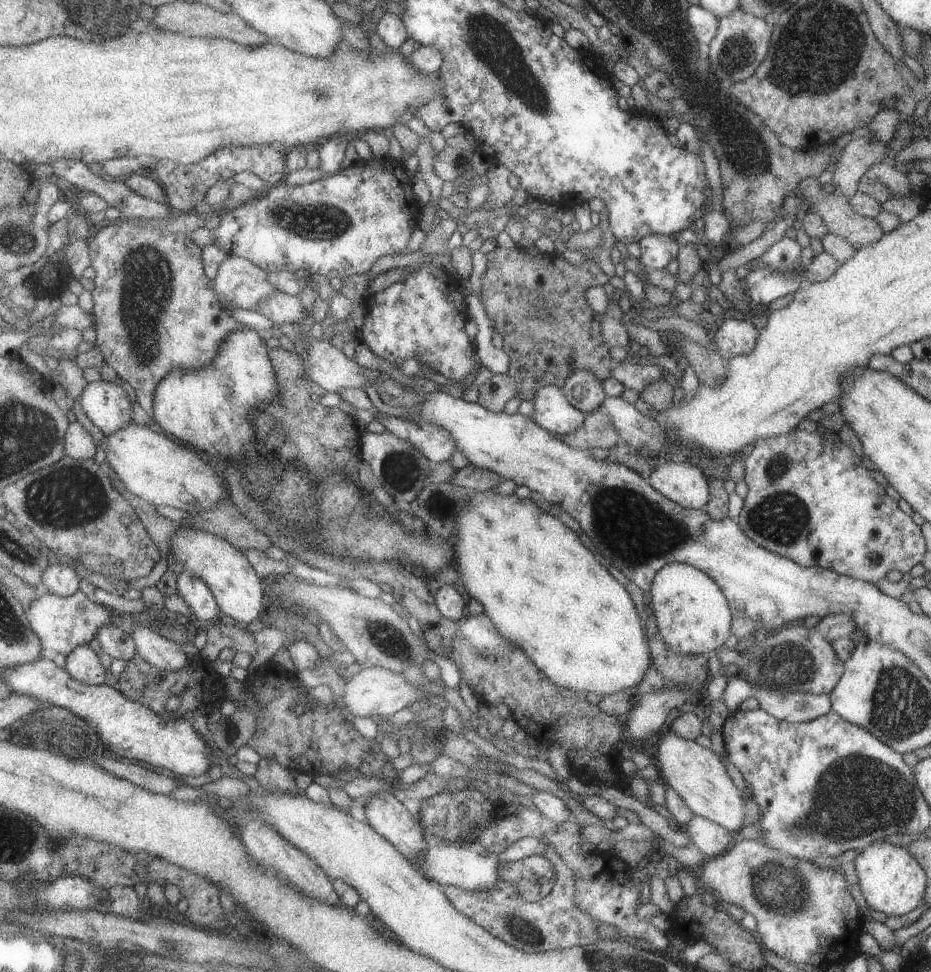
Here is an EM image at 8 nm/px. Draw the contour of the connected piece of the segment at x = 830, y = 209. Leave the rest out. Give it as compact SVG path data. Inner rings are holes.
M808 177L798 183L797 189L801 192L801 198L805 199L809 204L809 207L806 210L815 212L815 214L821 218L828 233L835 234L835 236L847 240L854 250L869 246L869 244L877 242L877 240L883 236L884 232L879 228L874 218L863 217L856 214L851 209L851 206L849 206L847 198L831 192L826 192L824 186L825 185L820 184L817 177Z

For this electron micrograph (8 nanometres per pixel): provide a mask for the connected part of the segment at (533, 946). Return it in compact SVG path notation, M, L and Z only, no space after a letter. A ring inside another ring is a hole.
M527 836L505 848L501 859L504 862L511 862L535 854L543 854L551 862L555 872L553 888L540 900L525 902L517 894L517 890L509 882L504 881L499 881L495 888L491 888L487 892L465 892L464 889L455 886L443 885L440 886L440 889L461 914L468 917L469 920L475 921L477 925L495 938L522 952L547 952L596 942L599 939L597 926L600 924L593 922L589 916L575 908L575 904L573 904L574 874L553 846L541 842L533 836Z

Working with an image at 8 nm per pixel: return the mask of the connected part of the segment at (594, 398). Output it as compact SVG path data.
M583 368L573 370L561 390L569 404L583 414L591 413L604 398L602 381L594 376L593 372Z

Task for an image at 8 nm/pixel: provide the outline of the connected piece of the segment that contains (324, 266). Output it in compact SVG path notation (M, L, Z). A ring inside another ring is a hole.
M372 156L368 161L361 161L360 164L344 167L339 174L333 174L327 178L315 180L310 184L303 186L289 186L289 184L281 184L277 188L270 188L270 192L264 191L260 196L238 205L232 211L227 212L221 220L221 226L214 230L213 243L225 250L229 257L239 256L240 258L251 260L263 270L268 271L287 271L297 272L297 270L307 270L309 273L324 275L328 279L332 278L349 278L355 274L367 274L375 262L381 256L395 256L401 254L405 249L409 248L409 242L413 238L413 234L417 232L417 220L419 220L419 208L417 208L417 196L415 195L414 178L405 172L403 164L393 164L393 160L385 160L385 158L376 158Z

